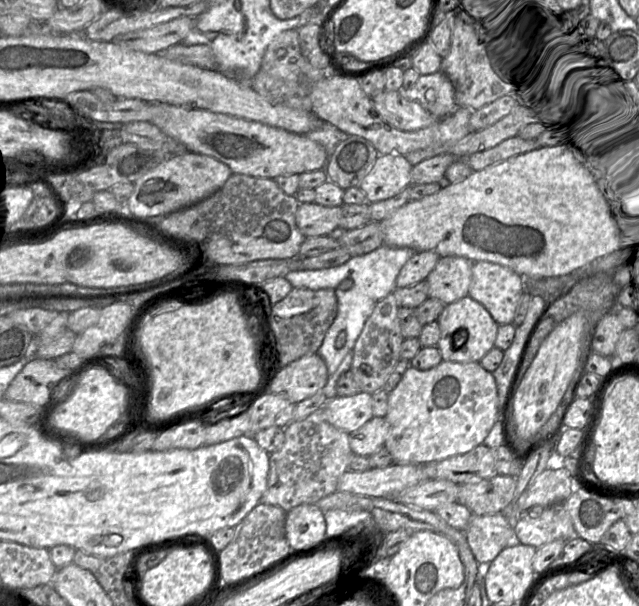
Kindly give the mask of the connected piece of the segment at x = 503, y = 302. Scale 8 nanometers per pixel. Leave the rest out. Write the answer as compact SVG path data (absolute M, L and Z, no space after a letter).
M493 262L473 265L469 296L481 303L500 325L512 324L524 293L524 278L514 270Z

